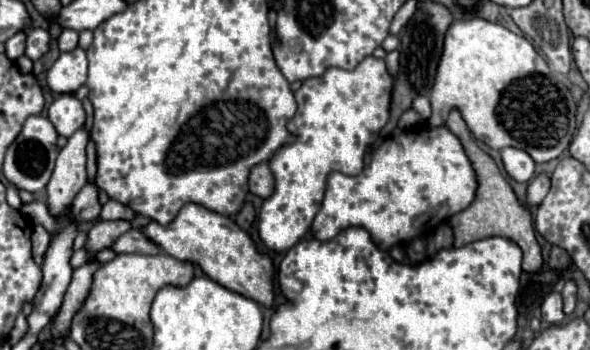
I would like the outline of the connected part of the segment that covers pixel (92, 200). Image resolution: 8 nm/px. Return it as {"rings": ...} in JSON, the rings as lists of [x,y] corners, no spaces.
{"rings":[[[87,183],[75,197],[71,205],[73,217],[81,221],[95,221],[101,213],[101,203],[99,203],[99,187],[95,183]]]}

